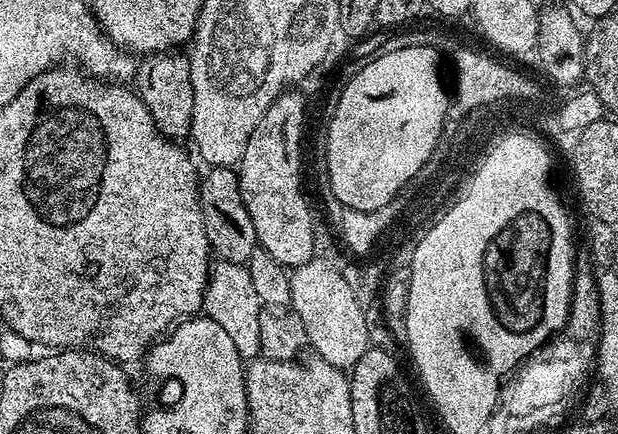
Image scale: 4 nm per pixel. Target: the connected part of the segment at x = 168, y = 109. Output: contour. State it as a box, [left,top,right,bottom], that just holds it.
[135,50,194,141]

